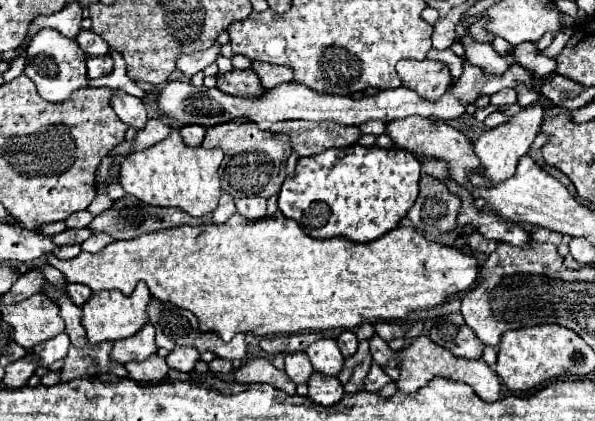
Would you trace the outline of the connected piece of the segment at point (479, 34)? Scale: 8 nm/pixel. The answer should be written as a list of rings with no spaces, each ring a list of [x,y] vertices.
[[[480,19],[478,23],[474,23],[474,25],[470,25],[470,29],[468,29],[468,33],[470,33],[470,37],[474,37],[476,41],[480,41],[480,43],[492,43],[492,33],[488,33],[486,29],[484,29],[484,25],[486,25],[486,21],[484,19]]]

